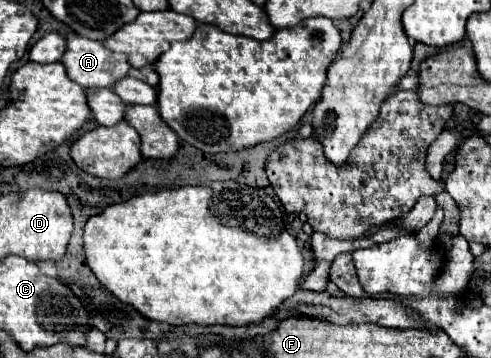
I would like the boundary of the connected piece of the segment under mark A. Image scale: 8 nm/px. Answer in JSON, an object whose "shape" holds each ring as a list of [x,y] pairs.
{"shape":[[[68,34],[68,50],[62,64],[70,80],[82,88],[112,88],[118,80],[128,76],[130,64],[124,58],[114,58],[114,52],[104,48],[102,42]]]}

